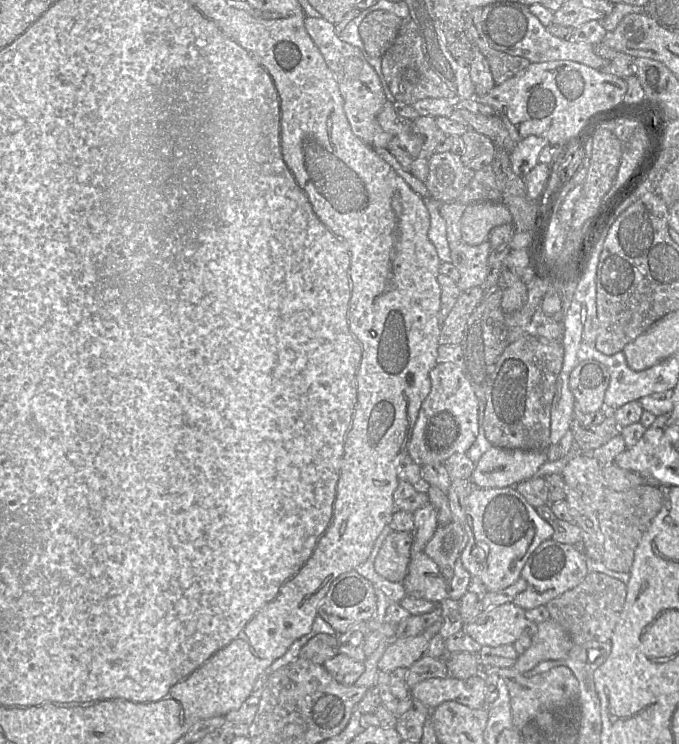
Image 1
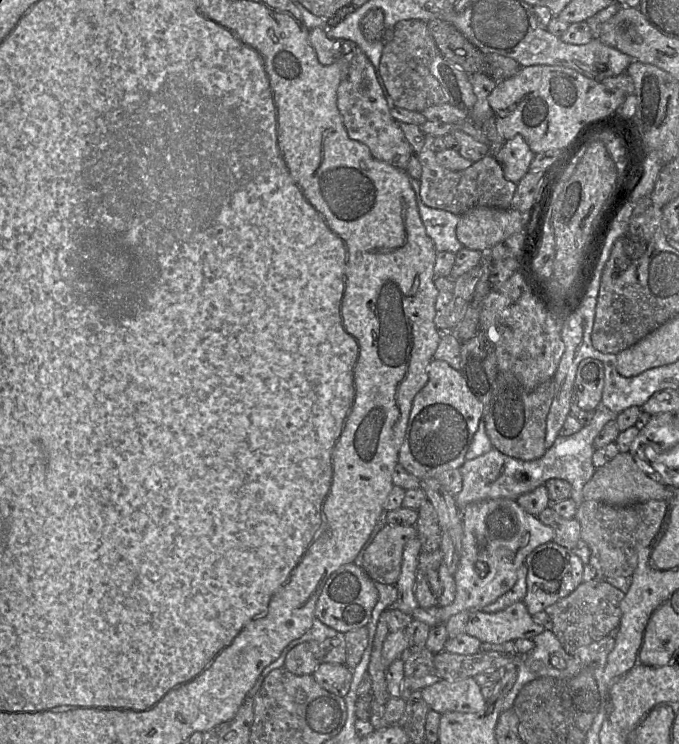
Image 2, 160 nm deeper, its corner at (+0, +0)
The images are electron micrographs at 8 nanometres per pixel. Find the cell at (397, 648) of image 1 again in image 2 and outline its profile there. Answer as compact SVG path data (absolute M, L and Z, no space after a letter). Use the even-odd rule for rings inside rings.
M508 498L488 499L468 504L462 510L463 539L462 552L454 574L456 595L454 601L439 607L439 621L445 622L453 615L464 611L482 610L508 592L517 581L518 569L526 557L538 546L553 541L554 530L543 524L537 516L526 512L515 500ZM530 534L529 541L523 542L523 535Z

